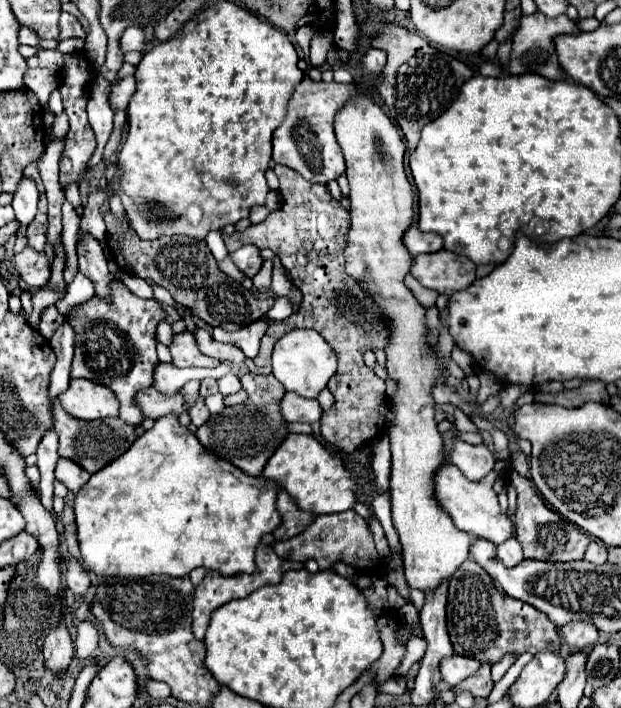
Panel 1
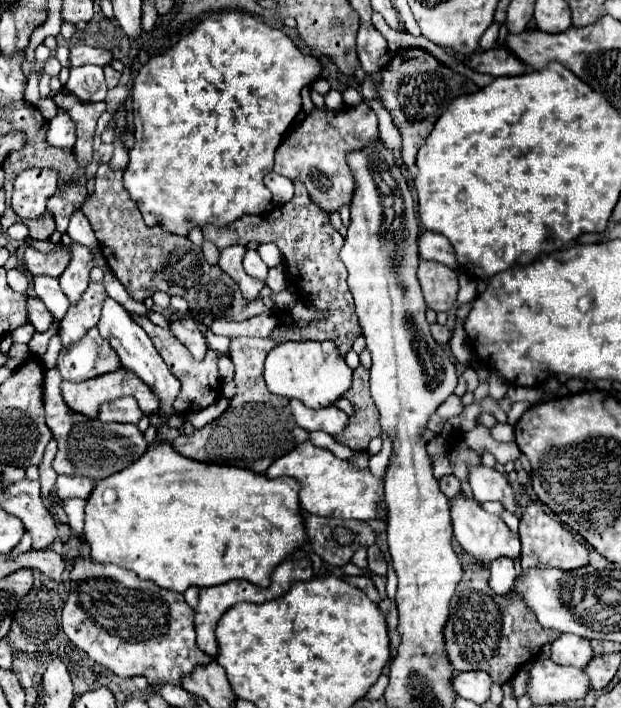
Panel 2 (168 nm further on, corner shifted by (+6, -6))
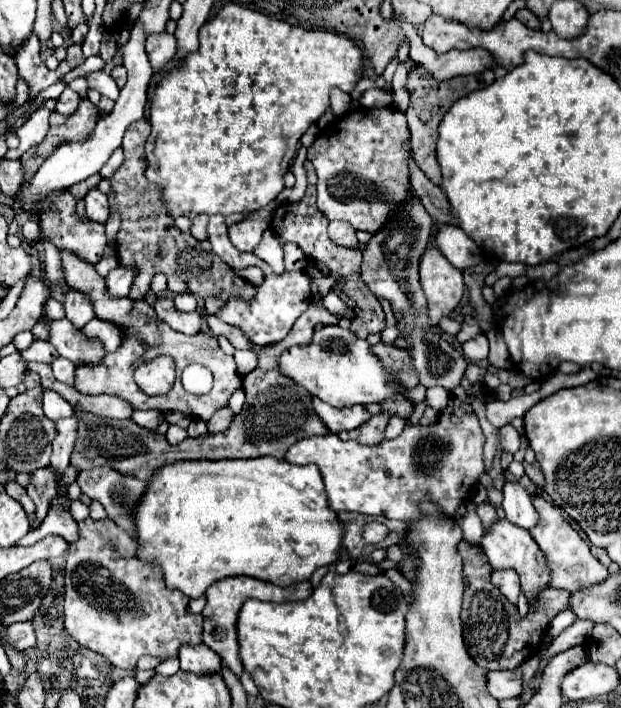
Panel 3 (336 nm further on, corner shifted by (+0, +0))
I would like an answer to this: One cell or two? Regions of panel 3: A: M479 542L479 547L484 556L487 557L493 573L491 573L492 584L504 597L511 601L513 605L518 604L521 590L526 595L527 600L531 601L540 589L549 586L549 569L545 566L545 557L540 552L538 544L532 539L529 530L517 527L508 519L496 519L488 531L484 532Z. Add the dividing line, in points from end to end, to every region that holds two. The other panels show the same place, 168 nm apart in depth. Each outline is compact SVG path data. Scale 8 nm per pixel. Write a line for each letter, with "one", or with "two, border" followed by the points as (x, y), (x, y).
A: two, border (493, 570), (495, 568), (511, 568), (519, 577), (521, 589)

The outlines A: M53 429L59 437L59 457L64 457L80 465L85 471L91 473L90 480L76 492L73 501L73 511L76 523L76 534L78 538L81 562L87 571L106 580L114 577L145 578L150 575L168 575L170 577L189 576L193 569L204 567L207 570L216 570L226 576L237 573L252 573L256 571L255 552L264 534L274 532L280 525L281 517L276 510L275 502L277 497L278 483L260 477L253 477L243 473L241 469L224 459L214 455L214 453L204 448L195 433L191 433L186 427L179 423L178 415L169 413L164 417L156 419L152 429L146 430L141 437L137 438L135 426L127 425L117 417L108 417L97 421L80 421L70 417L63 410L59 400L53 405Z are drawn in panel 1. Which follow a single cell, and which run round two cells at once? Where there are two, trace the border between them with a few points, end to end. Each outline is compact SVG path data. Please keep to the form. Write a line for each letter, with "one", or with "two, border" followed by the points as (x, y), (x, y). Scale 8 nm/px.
A: two, border (136, 437), (118, 457), (91, 474)

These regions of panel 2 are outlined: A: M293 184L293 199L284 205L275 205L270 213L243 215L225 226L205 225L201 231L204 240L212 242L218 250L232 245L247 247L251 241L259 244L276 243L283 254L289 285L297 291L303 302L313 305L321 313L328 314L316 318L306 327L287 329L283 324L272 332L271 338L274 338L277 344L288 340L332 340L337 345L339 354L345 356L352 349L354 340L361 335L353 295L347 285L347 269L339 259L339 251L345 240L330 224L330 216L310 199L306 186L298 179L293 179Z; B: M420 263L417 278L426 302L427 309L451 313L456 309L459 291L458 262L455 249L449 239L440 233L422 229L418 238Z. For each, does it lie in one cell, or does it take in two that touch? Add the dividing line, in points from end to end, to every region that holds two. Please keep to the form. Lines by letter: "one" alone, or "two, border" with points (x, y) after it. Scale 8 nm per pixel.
A: one
B: two, border (421, 259), (437, 260), (457, 270)

